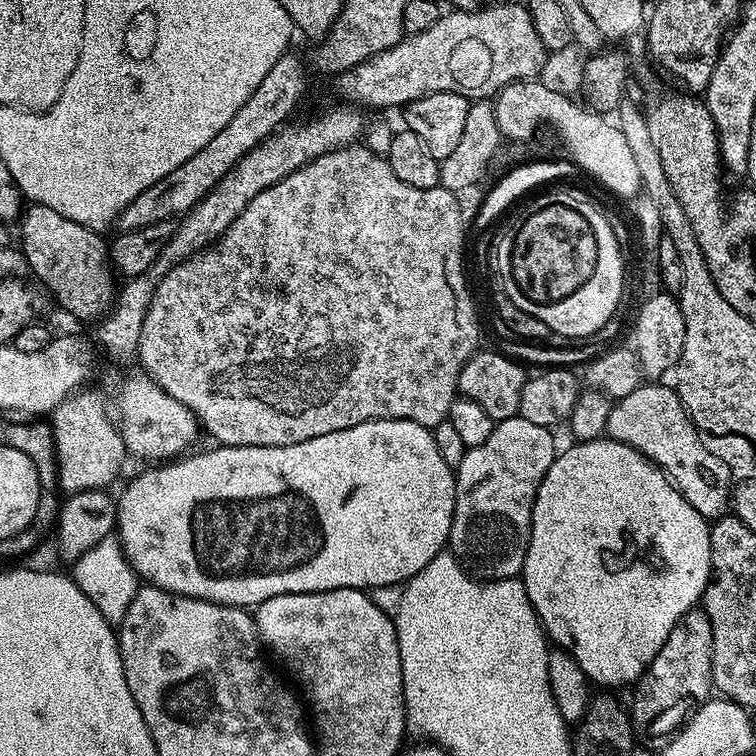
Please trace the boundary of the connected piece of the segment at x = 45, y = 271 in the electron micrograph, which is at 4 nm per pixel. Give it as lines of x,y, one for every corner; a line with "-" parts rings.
33,203
23,209
19,224
18,248
23,253
27,271
32,271
37,276
35,279
50,294
52,291
57,302
70,315
80,320
95,321
112,307
118,284
112,281
108,244
100,237
103,235
99,231
62,218
62,214
58,214
58,210
50,210
50,206

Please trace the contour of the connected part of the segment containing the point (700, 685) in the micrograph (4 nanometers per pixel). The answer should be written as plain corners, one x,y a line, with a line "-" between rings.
703,607
692,608
670,630
662,650
648,664
648,669
641,675
634,685
636,693
632,696
632,708
630,704
630,719
632,731
637,737
644,740
660,740
671,737
680,731
682,725
691,717
692,713
706,703
710,698
712,687
712,627
710,618
704,613

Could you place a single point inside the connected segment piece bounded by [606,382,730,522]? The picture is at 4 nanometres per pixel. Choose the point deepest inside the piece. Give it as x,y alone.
651,419

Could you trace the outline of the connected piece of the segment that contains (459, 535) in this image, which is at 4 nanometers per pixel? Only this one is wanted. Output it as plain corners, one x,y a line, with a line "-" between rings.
519,414
511,416
497,423
490,438
486,438
482,446
470,448
454,470
456,501
447,547
463,564
464,571
477,580
510,580
523,573
534,498
542,478
546,478
546,470
550,470
558,455
556,440
552,435
549,429
534,426
534,422
526,422
526,418

